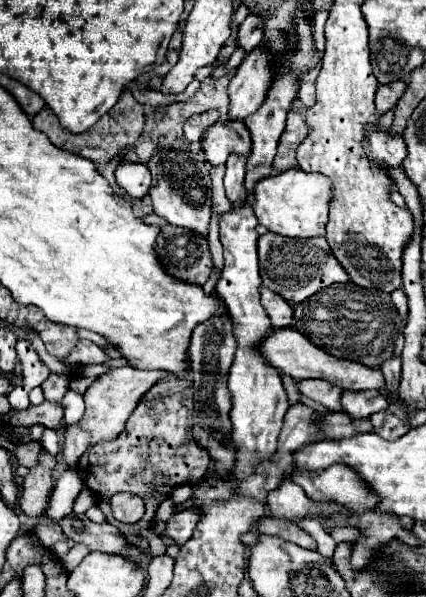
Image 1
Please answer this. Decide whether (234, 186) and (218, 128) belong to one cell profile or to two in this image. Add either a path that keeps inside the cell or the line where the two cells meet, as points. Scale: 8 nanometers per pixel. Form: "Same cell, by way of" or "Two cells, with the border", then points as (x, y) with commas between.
Two cells, with the border (226, 165), (226, 161), (229, 159), (229, 156), (233, 154), (236, 154), (240, 157), (245, 157), (247, 159)

